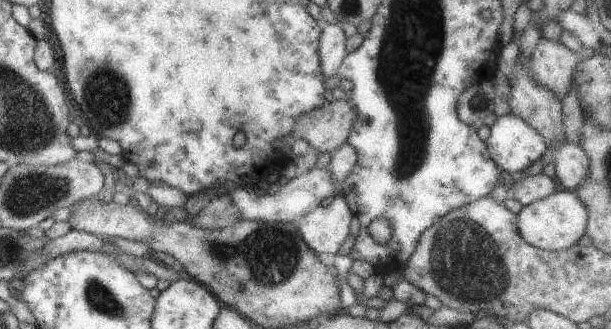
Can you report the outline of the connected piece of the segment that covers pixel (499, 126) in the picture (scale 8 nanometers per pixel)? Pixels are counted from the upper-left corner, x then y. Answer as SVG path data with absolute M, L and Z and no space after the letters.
M511 113L496 117L484 143L492 163L503 173L516 176L539 160L547 147L537 131Z

